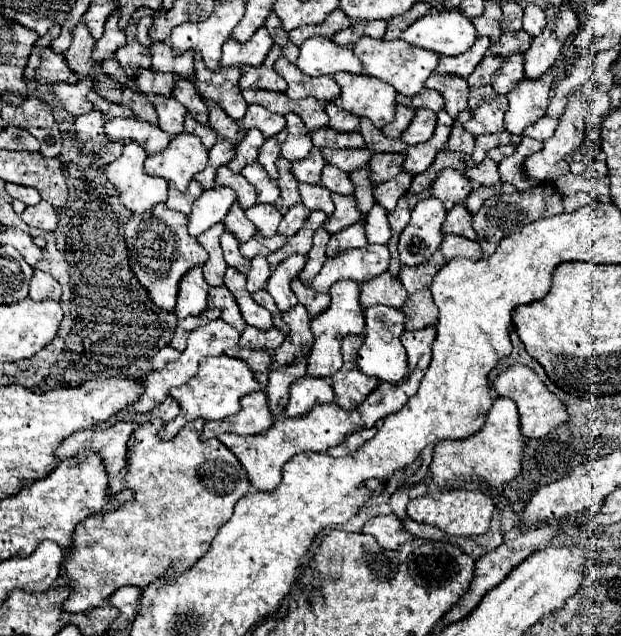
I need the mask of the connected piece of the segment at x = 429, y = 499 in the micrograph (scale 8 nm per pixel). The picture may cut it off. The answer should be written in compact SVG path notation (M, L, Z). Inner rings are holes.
M452 489L452 491L442 491L434 495L424 495L408 505L408 517L416 523L424 525L434 525L450 535L484 535L490 527L494 513L494 501L488 493L482 493L482 489Z

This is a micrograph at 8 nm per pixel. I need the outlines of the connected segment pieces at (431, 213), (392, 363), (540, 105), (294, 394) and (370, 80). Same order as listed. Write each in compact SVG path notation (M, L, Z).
M436 197L420 199L412 211L412 219L400 233L398 253L402 265L420 265L430 259L430 255L442 243L442 221L446 219L446 209Z
M374 305L364 311L364 343L358 349L358 371L370 377L376 377L386 383L398 383L406 377L408 365L406 365L406 349L400 341L400 335L404 331L404 317L402 311L388 307L388 305Z
M546 73L538 81L522 79L514 91L508 93L510 109L504 117L504 127L512 135L522 135L524 129L546 115L552 75Z
M302 377L302 379L292 383L292 387L290 387L290 401L288 401L284 413L286 413L286 417L298 419L298 417L304 417L314 405L322 405L322 403L334 403L334 391L330 389L330 381L328 379L326 381L318 381L314 377Z
M338 73L334 81L340 87L340 107L344 111L356 117L368 117L376 129L382 129L394 119L396 95L386 81L366 75L354 77L350 73Z

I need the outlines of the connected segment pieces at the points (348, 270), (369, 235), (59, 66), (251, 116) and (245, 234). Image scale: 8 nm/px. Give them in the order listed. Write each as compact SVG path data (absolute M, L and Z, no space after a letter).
M366 245L362 249L352 249L350 253L342 253L342 257L328 259L310 287L318 293L328 293L330 287L342 279L356 283L370 281L388 271L388 261L390 255L386 245Z
M376 203L366 221L364 221L364 229L366 229L366 239L368 243L388 243L390 239L390 225L386 219L386 211Z
M50 47L44 49L42 53L42 61L38 65L38 69L34 71L34 77L36 81L40 83L60 83L60 81L66 81L66 83L76 83L78 77L74 77L74 73L70 73L70 69L66 69L66 63L62 61L62 55L60 53L54 53Z
M248 105L246 115L238 121L238 125L242 129L258 129L264 137L274 137L284 129L286 121L282 115L262 109L262 105Z
M234 203L228 211L228 215L224 217L224 227L228 233L232 233L240 243L246 243L248 239L252 239L256 235L254 225L246 219L244 209L240 209L238 203Z

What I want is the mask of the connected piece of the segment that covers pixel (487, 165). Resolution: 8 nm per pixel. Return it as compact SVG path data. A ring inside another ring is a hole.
M486 157L482 163L478 163L476 167L466 169L464 175L466 175L470 181L474 181L474 183L478 183L478 185L484 185L484 187L490 187L490 185L500 183L498 165L496 165L494 161L490 161L488 157Z

